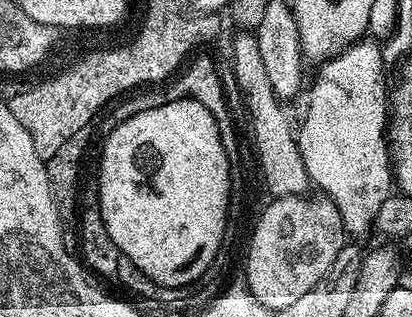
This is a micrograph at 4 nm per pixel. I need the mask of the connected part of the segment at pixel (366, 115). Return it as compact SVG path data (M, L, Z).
M373 40L354 42L352 46L342 50L340 54L336 54L335 57L320 63L318 70L321 71L318 72L317 79L313 82L313 91L309 94L309 107L305 110L305 119L302 120L301 126L299 122L299 129L296 131L297 147L303 156L303 164L309 173L310 183L312 183L314 187L318 186L318 188L321 189L318 191L320 191L324 197L333 201L335 208L339 208L341 224L345 228L346 235L353 236L353 234L365 234L368 230L370 232L374 229L376 213L379 212L379 208L382 207L383 202L389 198L395 186L395 170L391 165L390 143L387 141L384 133L377 134L377 102L383 101L384 98L386 101L387 98L387 90L385 94L384 86L387 67L384 60L381 58L381 46Z

